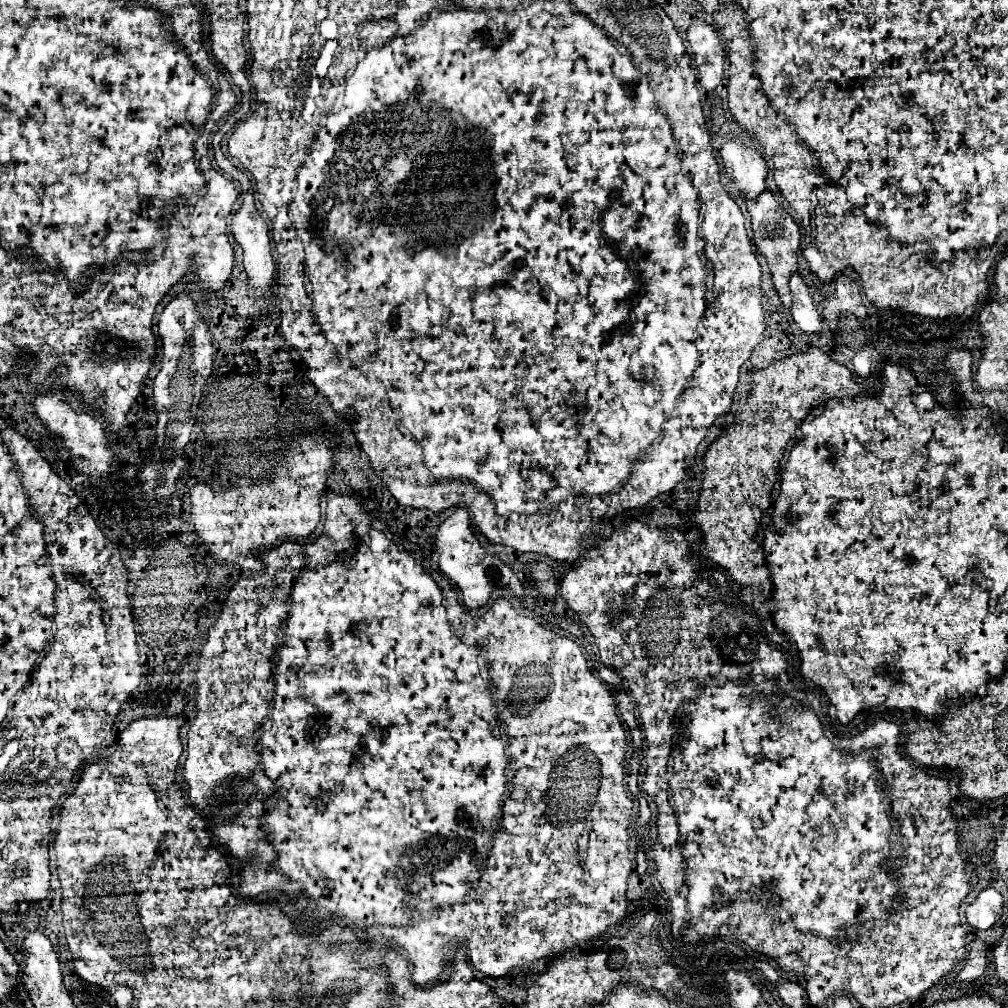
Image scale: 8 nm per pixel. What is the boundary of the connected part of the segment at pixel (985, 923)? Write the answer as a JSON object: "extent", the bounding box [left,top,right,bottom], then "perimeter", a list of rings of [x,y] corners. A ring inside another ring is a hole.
{"extent":[967,888,1003,930],"perimeter":[[[987,888],[983,892],[979,892],[979,896],[967,906],[967,924],[973,926],[975,930],[989,930],[1003,914],[1003,896],[993,890]]]}

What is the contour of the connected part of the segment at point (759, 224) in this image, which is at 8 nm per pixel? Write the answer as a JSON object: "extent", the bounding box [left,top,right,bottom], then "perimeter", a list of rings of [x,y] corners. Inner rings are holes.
{"extent":[745,190,801,308],"perimeter":[[[765,190],[761,192],[761,196],[757,200],[745,200],[747,202],[747,210],[751,214],[751,224],[753,224],[753,238],[757,244],[759,254],[767,260],[767,266],[771,270],[771,278],[773,284],[779,292],[781,302],[789,308],[791,304],[791,292],[789,292],[789,278],[791,274],[797,272],[797,250],[799,250],[799,240],[801,240],[801,232],[797,222],[789,216],[789,212],[781,206],[779,194],[773,190]],[[787,220],[787,226],[785,226]]]}

